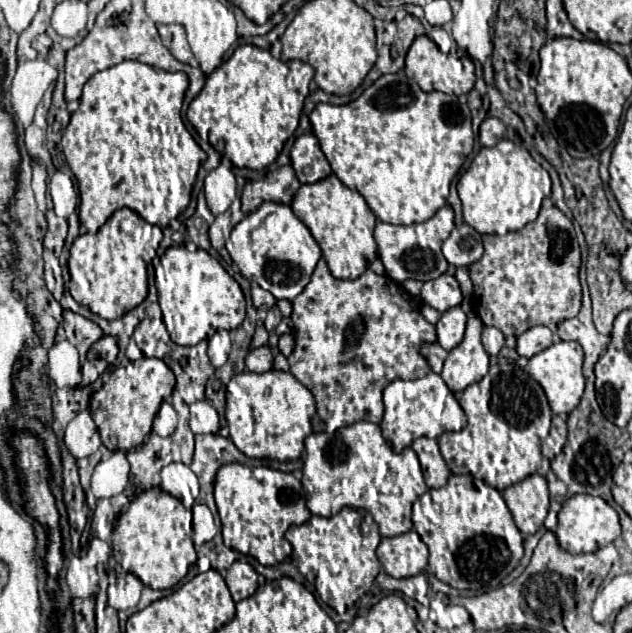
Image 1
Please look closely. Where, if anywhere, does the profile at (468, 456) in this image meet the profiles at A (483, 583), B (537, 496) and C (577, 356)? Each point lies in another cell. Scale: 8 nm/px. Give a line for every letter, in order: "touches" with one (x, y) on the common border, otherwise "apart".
A: touches (478, 478)
B: touches (521, 481)
C: touches (538, 383)

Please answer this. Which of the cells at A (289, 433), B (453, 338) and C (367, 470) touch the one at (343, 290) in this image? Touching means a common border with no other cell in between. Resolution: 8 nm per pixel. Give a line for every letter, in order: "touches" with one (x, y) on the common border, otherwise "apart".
A: touches (311, 394)
B: touches (435, 332)
C: touches (346, 426)

